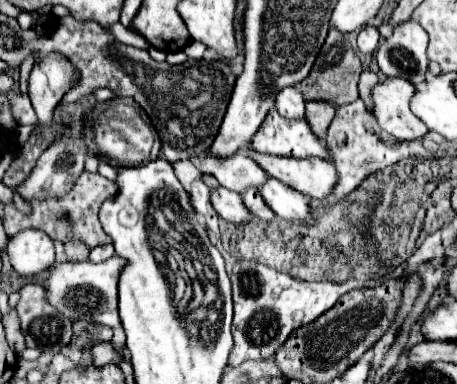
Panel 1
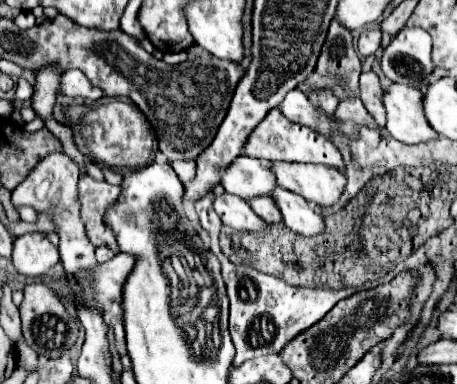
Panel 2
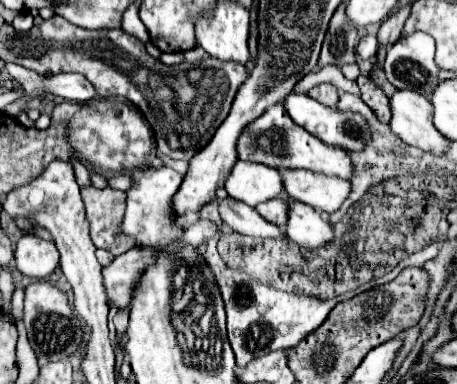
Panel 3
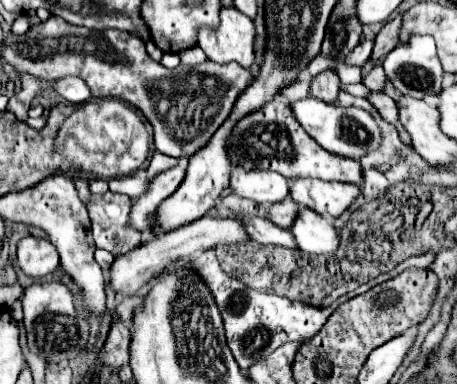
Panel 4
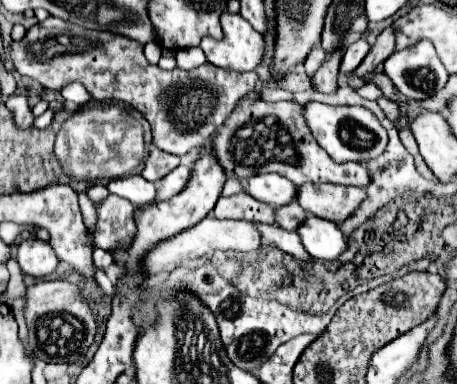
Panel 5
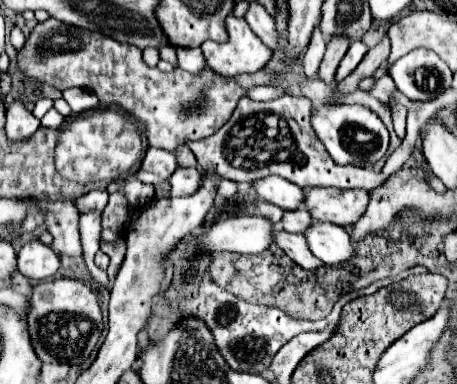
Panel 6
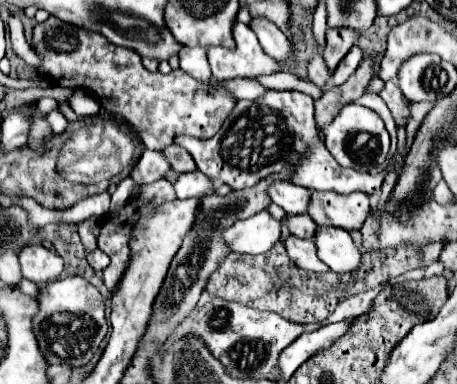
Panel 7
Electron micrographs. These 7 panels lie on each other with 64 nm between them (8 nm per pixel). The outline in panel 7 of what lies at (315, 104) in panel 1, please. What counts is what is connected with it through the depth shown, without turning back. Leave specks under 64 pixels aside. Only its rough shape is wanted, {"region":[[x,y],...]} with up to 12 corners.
{"region":[[328,28],[324,60],[334,72],[358,42],[352,28]]}

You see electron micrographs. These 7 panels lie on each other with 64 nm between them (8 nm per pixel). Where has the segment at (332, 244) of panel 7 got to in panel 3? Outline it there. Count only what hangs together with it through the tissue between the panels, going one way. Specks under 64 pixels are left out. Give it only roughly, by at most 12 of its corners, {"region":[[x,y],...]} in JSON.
{"region":[[290,200],[286,232],[306,250],[334,240],[332,224]]}

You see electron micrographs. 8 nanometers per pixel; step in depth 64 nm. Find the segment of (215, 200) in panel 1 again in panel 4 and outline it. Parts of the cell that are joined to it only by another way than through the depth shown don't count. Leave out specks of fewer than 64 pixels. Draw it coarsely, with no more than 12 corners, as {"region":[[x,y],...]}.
{"region":[[242,218],[256,242],[298,250],[290,230],[264,218]]}

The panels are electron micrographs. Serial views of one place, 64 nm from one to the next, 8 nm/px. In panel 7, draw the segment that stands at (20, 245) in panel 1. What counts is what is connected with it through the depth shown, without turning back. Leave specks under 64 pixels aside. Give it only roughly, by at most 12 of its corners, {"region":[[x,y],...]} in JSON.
{"region":[[42,244],[20,250],[26,280],[54,282],[64,260]]}

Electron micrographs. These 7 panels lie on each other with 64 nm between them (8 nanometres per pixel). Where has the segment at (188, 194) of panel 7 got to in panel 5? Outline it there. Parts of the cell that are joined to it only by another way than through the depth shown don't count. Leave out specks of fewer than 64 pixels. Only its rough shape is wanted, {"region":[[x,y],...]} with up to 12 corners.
{"region":[[180,164],[158,182],[156,200],[172,198],[184,190],[192,174],[190,164]]}

